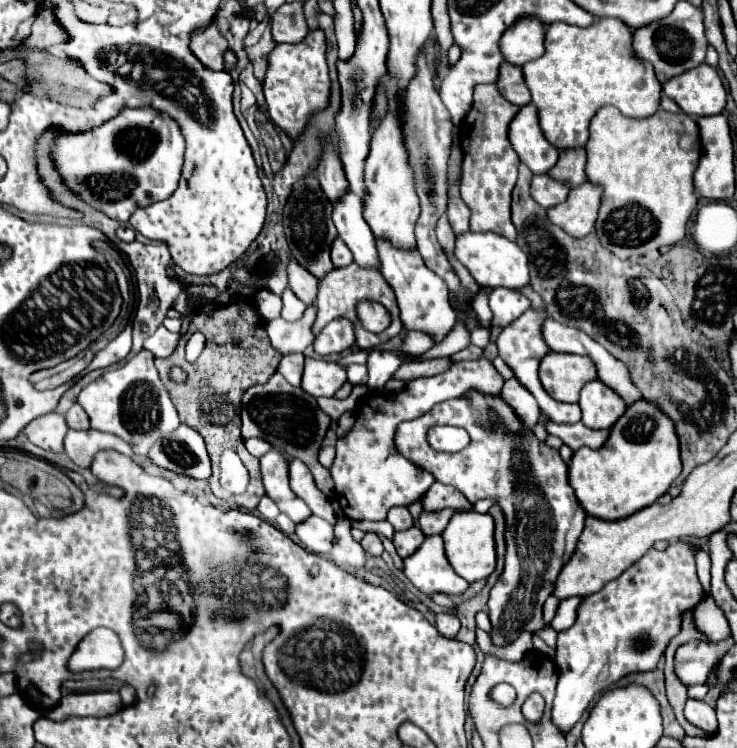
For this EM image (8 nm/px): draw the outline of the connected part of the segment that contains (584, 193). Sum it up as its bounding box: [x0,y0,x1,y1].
[547,182,603,238]

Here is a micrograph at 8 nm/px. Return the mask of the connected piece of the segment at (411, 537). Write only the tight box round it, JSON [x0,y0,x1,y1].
[393,526,425,558]

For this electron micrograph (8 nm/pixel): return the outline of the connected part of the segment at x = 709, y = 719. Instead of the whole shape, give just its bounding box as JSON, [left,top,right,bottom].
[685,700,717,732]

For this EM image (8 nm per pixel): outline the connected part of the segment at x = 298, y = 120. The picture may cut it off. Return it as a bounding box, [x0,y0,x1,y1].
[247,26,329,138]

